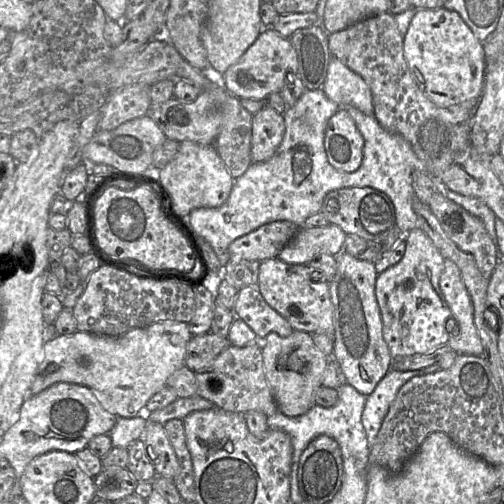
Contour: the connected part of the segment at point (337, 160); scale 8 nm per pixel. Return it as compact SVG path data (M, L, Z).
M345 108L328 120L324 148L329 163L343 172L356 171L363 158L364 139Z

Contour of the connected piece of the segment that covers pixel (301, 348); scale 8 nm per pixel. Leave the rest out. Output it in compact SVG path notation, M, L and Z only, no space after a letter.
M299 330L288 337L270 332L261 341L261 352L265 376L278 410L288 417L305 414L316 404L315 394L322 384L329 357L316 347L311 334Z

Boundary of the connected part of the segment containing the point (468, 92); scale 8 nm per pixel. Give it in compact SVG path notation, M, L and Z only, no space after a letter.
M419 9L403 37L403 51L416 84L436 106L448 108L480 99L486 67L483 45L456 11Z

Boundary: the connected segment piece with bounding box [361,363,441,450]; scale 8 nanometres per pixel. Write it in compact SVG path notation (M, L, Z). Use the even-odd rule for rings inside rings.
M435 363L419 370L399 371L390 369L367 396L361 421L366 431L369 450L376 441L381 425L400 388L412 377L431 374L441 369Z

